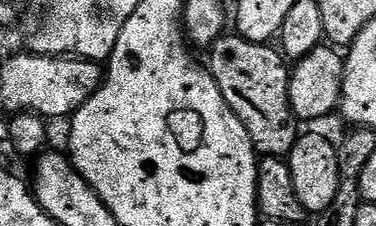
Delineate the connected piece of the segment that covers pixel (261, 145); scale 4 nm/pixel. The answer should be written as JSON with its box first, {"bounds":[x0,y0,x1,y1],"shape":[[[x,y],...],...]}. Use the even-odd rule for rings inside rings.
{"bounds":[207,33,299,157],"shape":[[[226,33],[214,41],[208,55],[207,70],[219,85],[227,105],[243,121],[254,148],[265,157],[288,156],[299,134],[299,120],[289,100],[291,67],[284,54],[269,43],[252,43],[242,35]]]}

